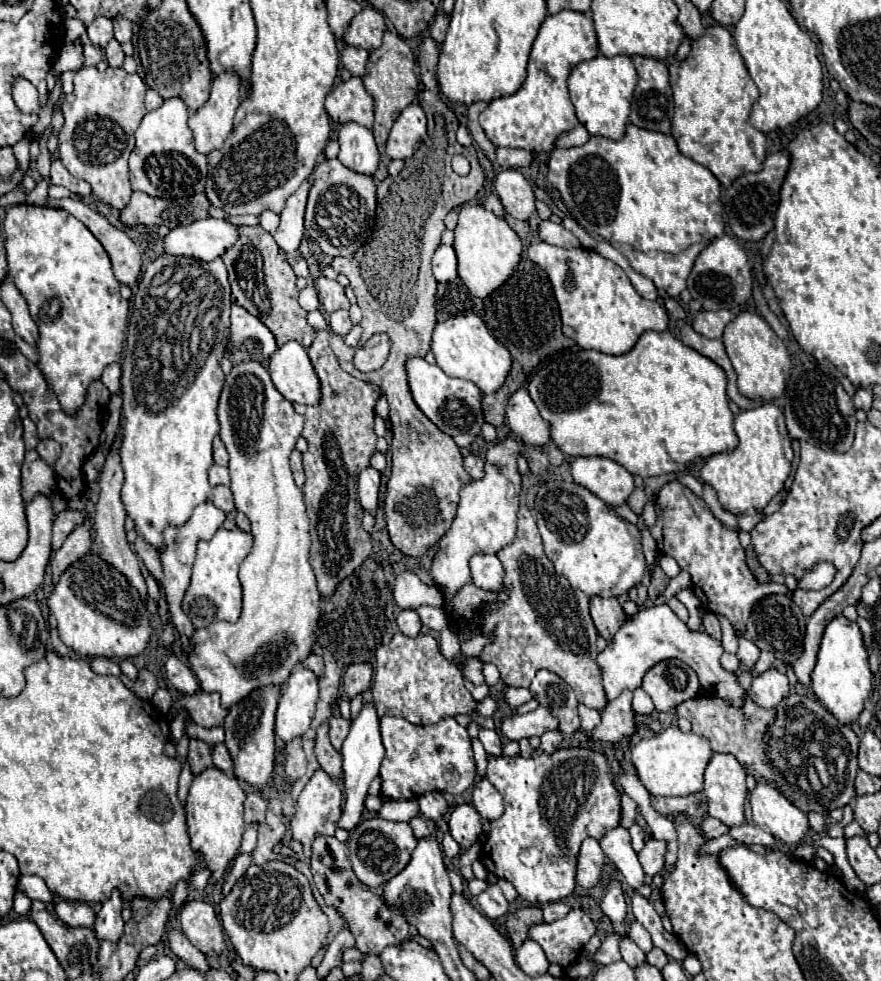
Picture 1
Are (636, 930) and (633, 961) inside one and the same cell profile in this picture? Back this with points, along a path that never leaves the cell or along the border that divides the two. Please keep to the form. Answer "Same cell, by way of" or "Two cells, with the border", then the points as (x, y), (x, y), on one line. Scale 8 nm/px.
Two cells, with the border (627, 936), (647, 954)

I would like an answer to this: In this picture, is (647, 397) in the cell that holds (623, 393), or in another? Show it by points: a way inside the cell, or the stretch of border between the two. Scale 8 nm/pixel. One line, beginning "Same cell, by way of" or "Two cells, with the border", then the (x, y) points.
Same cell, by way of (635, 397)

